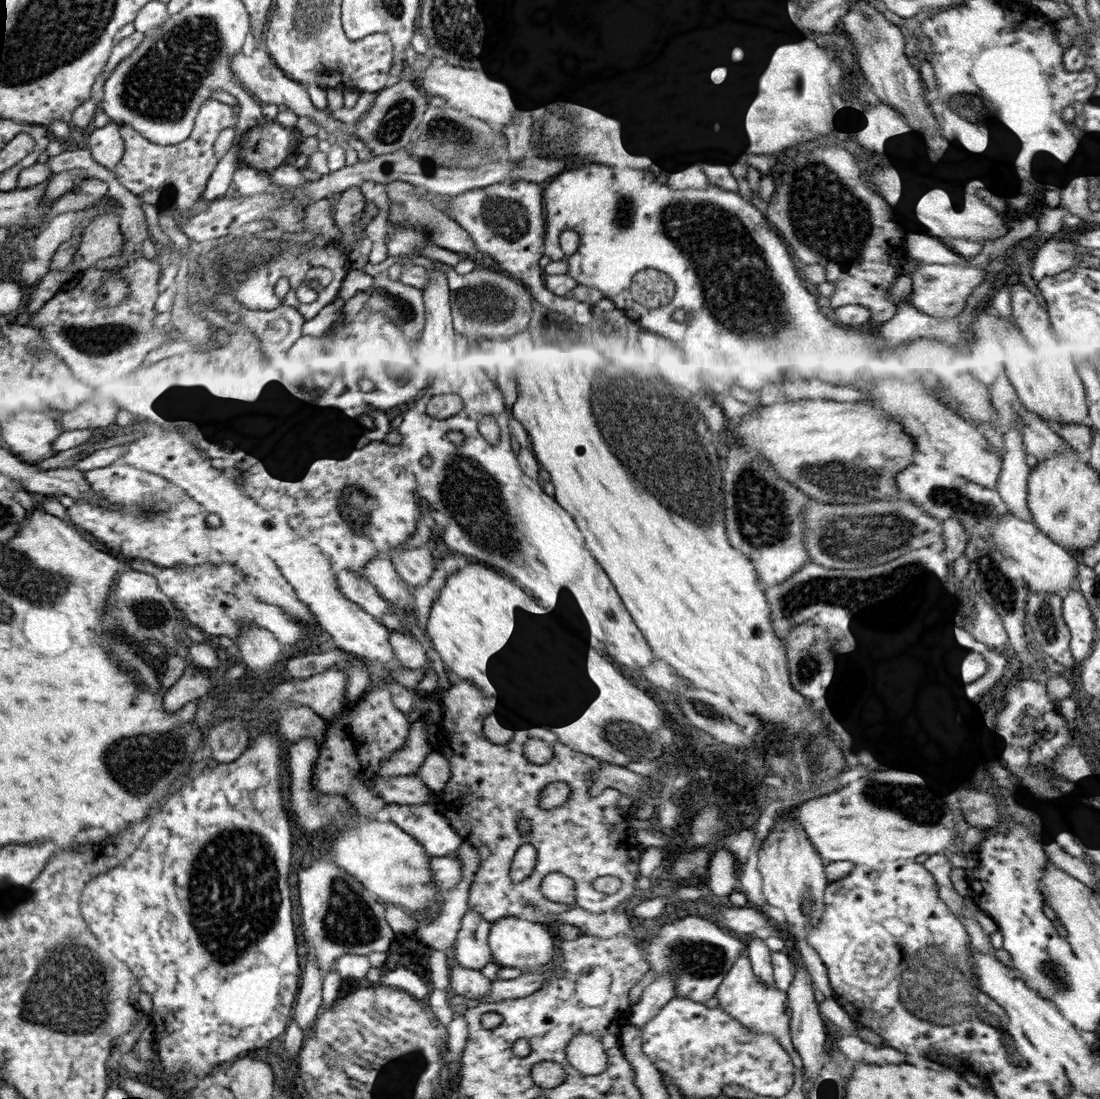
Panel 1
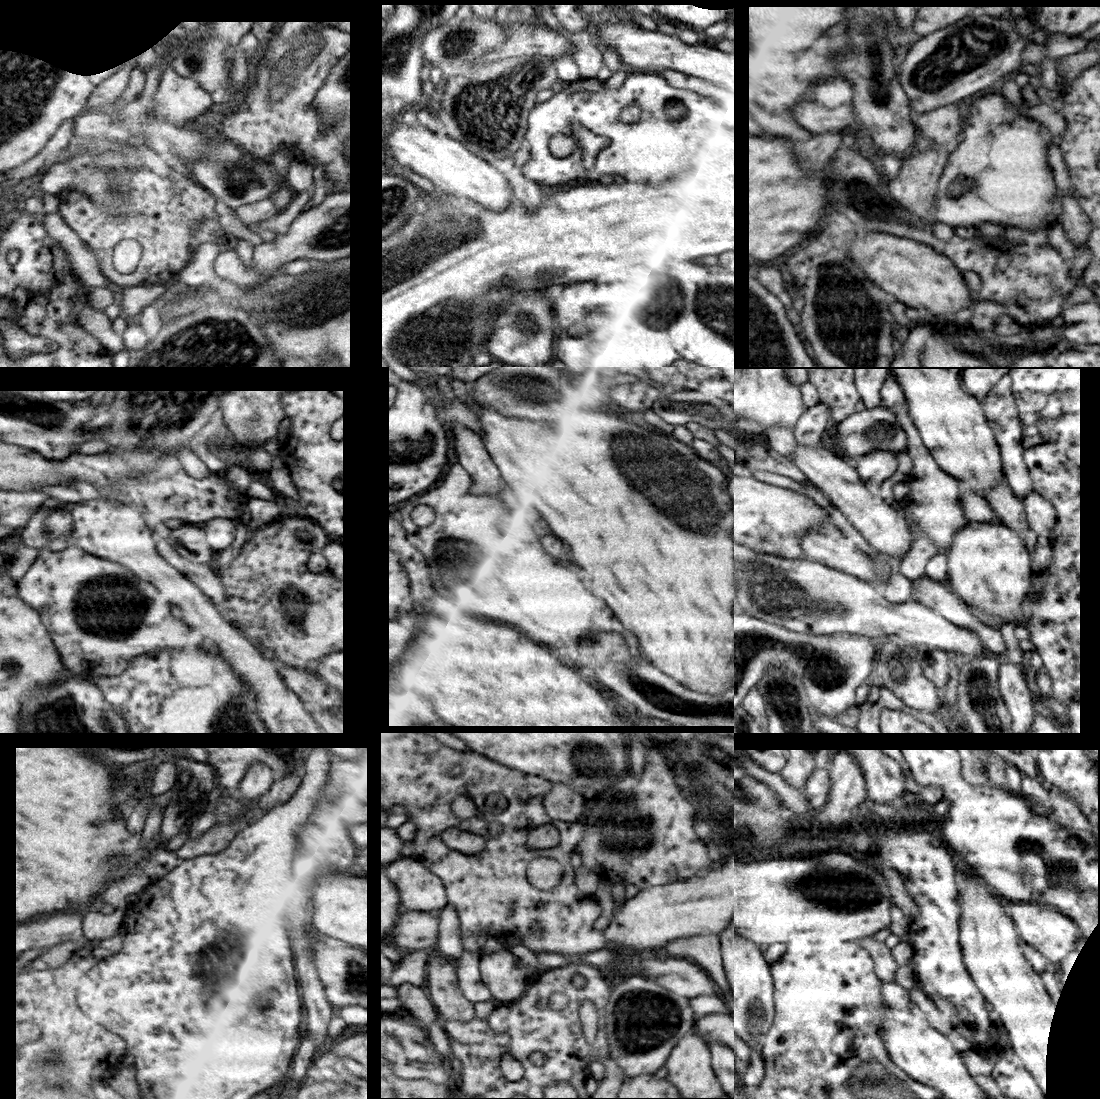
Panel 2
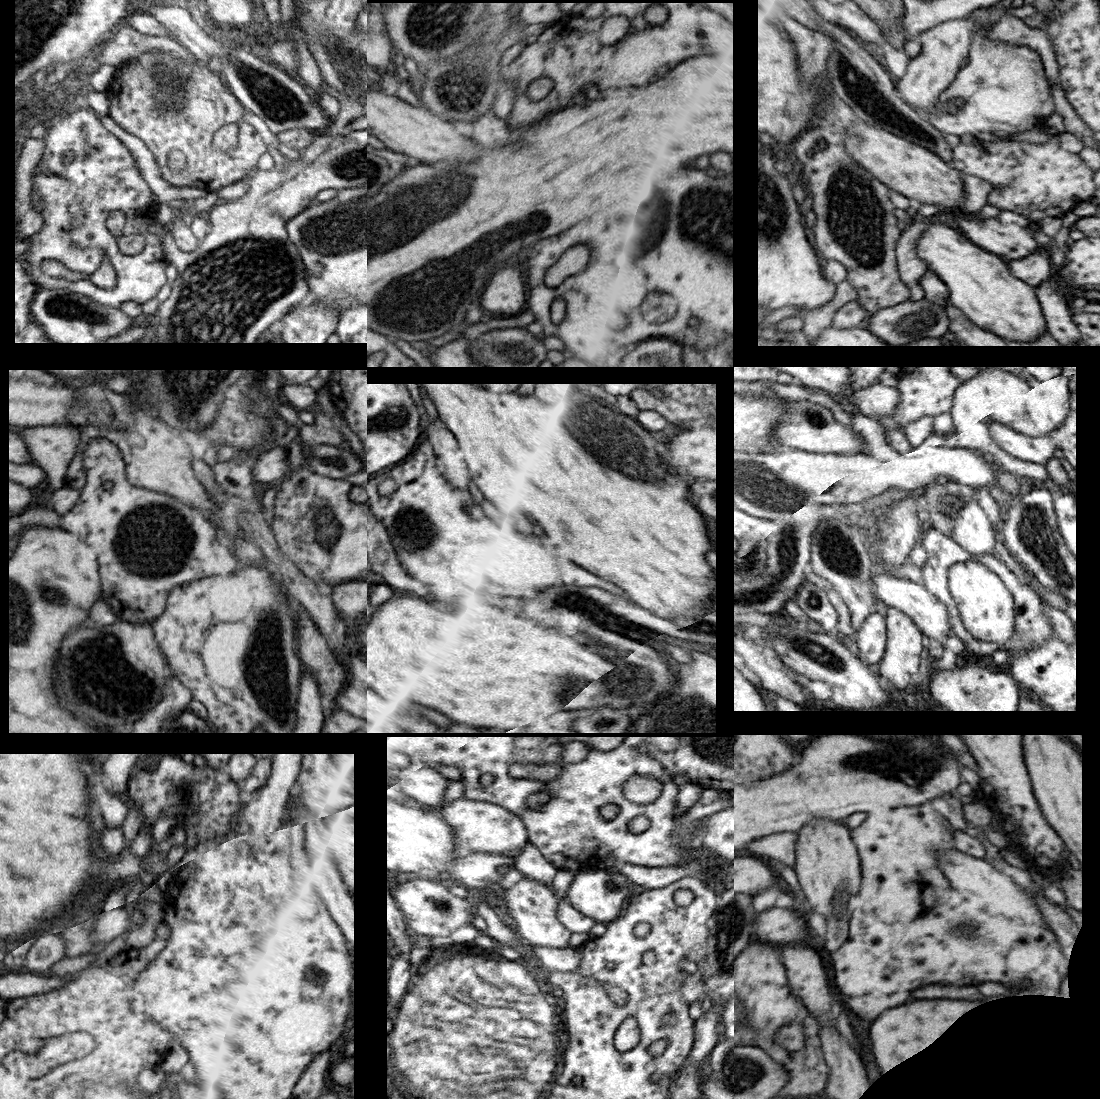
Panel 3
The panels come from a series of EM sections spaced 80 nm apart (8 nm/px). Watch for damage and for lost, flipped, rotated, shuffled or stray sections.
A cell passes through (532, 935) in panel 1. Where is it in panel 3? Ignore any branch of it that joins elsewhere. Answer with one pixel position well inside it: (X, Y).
(600, 894)

